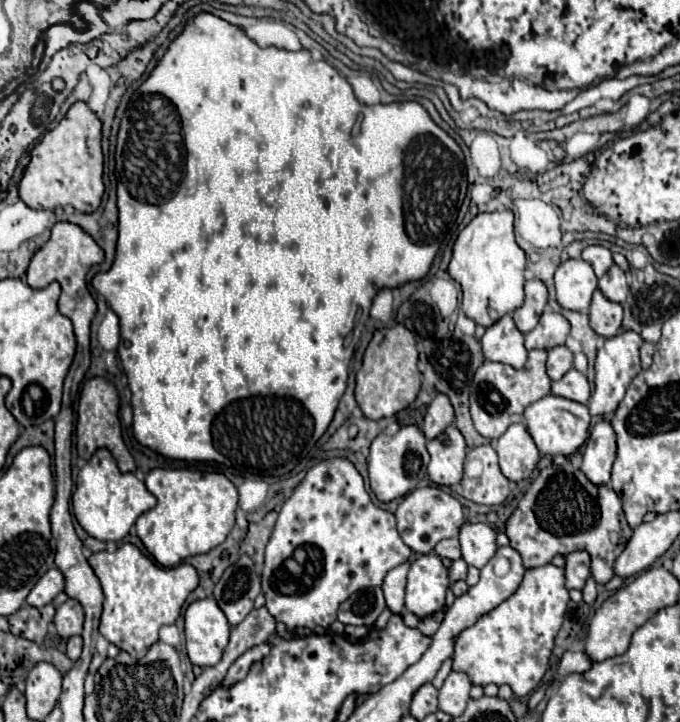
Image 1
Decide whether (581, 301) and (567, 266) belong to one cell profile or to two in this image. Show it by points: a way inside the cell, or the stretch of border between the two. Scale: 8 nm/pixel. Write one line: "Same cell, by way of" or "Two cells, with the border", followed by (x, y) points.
Same cell, by way of (580, 301), (569, 278)

